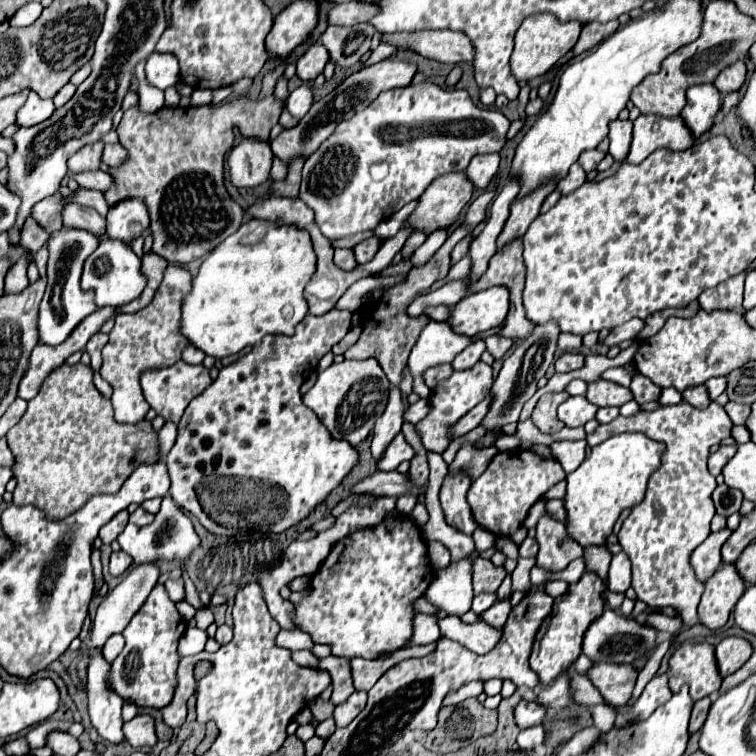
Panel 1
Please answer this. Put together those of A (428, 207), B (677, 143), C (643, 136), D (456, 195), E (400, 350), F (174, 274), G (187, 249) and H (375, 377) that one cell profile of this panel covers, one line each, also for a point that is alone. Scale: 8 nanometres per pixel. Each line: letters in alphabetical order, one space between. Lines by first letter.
A D
B C
E
F
G
H

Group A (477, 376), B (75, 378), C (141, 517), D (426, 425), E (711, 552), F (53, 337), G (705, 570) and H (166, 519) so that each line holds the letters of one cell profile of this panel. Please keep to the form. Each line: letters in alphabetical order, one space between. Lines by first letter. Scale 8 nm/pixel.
A D
B
C
E G
F
H

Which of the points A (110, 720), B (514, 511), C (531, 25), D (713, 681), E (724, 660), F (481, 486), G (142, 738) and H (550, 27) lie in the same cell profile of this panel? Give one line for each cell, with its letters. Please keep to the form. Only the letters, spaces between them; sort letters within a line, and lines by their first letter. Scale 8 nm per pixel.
A
B F
C H
D
E
G

